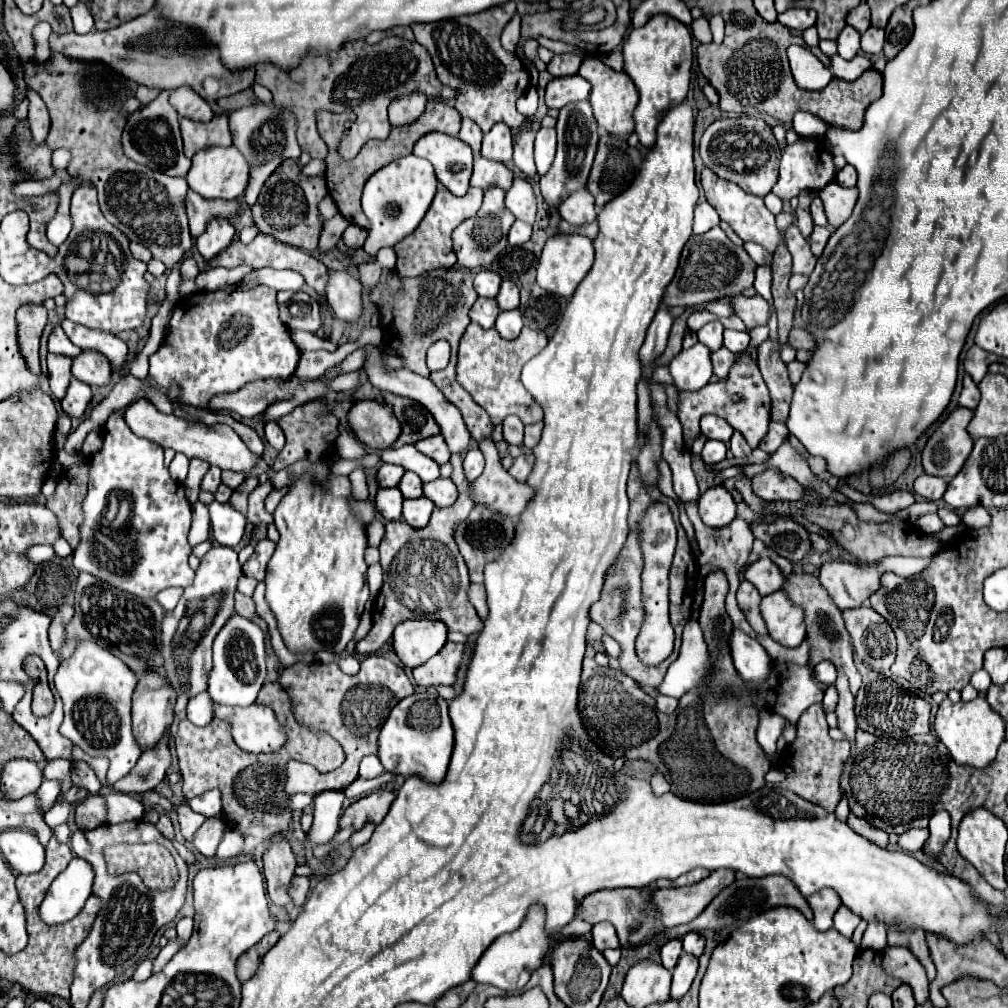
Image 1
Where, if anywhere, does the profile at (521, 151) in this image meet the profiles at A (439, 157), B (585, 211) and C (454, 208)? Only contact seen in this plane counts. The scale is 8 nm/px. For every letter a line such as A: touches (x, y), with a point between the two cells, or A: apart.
A: apart
B: apart
C: apart

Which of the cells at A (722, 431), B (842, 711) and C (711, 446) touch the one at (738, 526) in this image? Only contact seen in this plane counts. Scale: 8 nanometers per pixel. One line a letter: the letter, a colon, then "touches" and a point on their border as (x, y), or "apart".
A: apart
B: apart
C: apart

